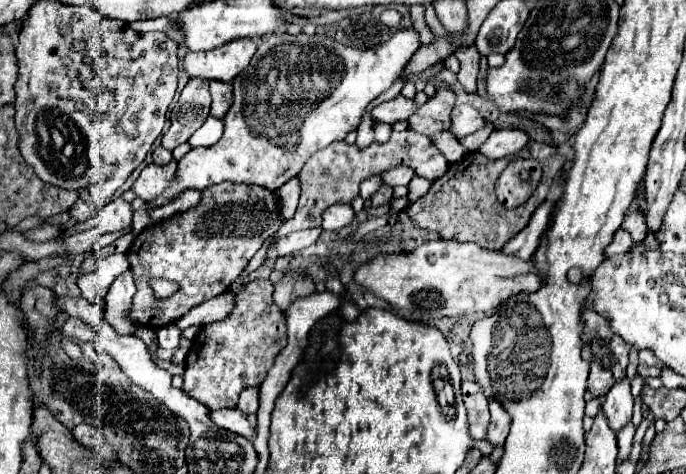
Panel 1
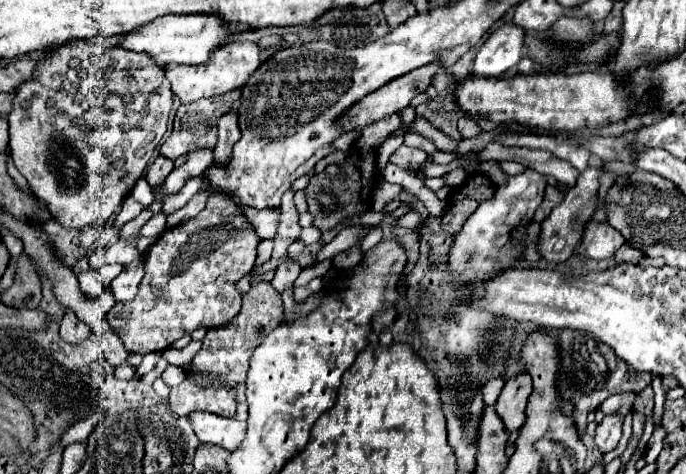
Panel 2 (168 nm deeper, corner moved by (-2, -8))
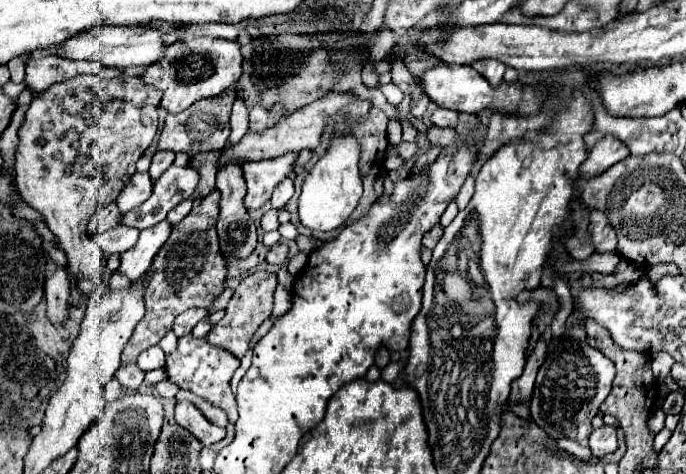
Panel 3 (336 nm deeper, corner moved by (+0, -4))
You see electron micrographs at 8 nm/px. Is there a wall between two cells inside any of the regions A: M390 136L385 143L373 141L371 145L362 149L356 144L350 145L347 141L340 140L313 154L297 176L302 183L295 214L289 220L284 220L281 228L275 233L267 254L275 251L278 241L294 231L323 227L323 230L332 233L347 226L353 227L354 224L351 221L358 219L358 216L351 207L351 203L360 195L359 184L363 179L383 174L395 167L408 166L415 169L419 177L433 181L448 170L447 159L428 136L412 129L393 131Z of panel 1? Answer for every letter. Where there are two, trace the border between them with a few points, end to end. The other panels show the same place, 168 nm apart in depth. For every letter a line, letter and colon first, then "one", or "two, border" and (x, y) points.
A: two, border (350, 205), (341, 202), (332, 204), (322, 214), (322, 226)

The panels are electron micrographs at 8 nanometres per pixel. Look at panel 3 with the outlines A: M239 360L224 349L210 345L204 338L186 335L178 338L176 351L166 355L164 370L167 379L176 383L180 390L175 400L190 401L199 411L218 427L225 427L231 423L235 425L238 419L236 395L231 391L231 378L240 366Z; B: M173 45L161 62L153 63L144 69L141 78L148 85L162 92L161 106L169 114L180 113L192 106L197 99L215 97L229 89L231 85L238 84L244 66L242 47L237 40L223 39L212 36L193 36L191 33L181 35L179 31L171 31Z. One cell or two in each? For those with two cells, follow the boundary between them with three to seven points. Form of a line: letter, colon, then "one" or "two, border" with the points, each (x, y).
A: two, border (180, 390), (190, 390), (209, 400), (214, 405), (219, 406), (226, 413), (228, 422)
B: one

